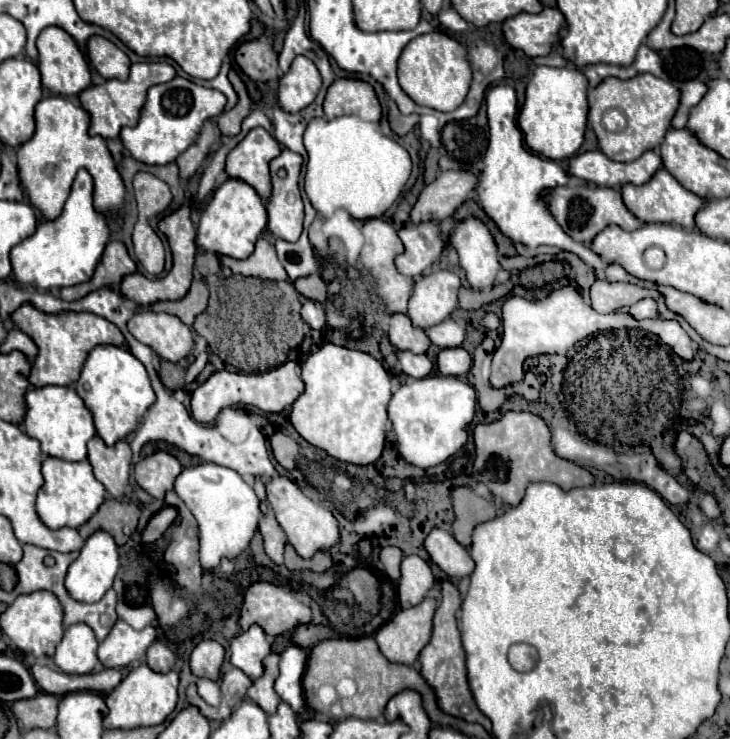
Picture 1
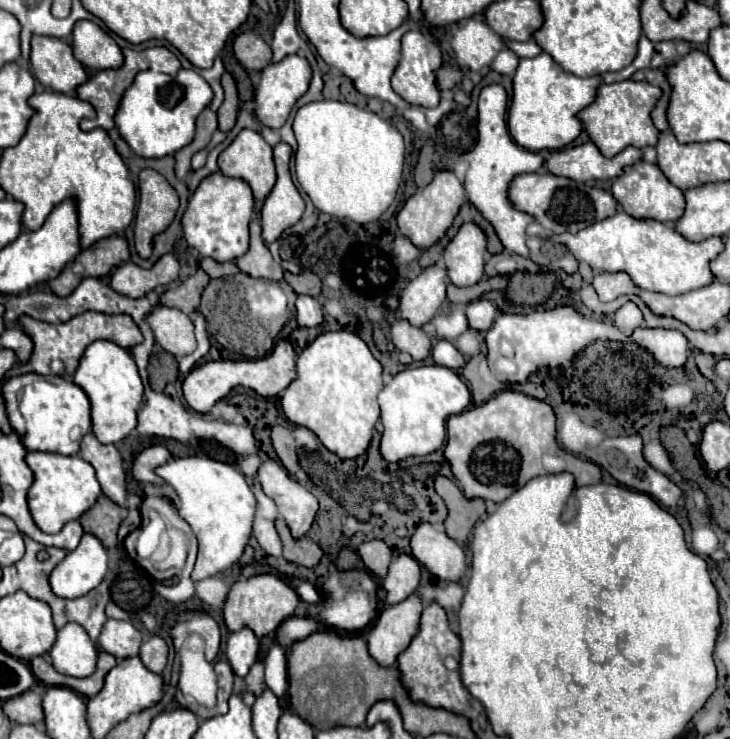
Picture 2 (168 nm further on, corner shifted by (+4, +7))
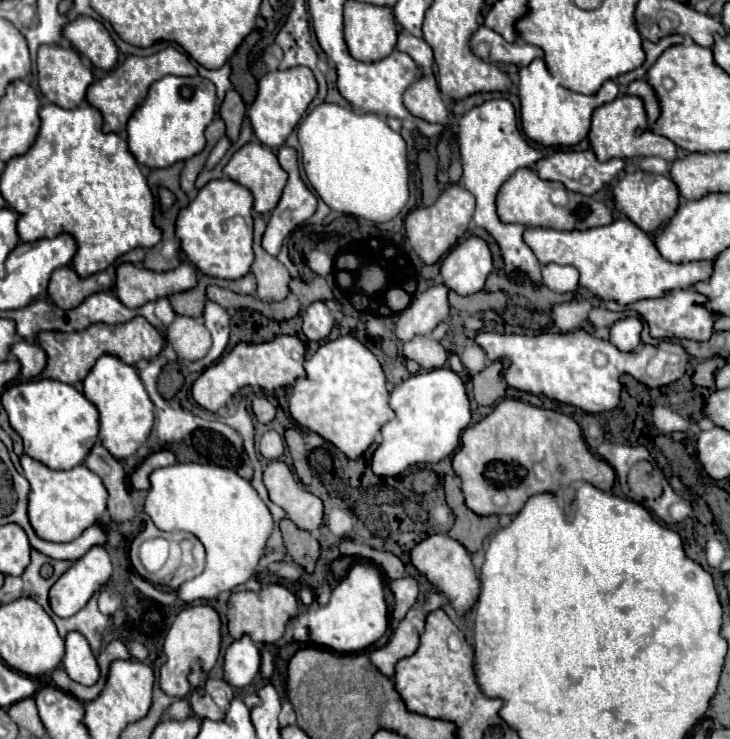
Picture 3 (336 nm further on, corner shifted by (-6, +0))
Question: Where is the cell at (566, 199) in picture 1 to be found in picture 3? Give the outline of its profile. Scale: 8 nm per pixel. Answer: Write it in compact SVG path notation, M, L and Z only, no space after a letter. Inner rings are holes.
M518 169L504 183L504 189L500 189L500 197L496 199L500 217L504 217L504 221L516 221L526 227L544 227L544 229L556 229L556 231L592 229L592 227L610 225L614 221L612 207L608 207L604 201L598 201L596 197L588 197L582 193L566 191L568 195L566 205L554 205L550 199L554 189L562 189L562 187L552 181L542 181L534 169Z

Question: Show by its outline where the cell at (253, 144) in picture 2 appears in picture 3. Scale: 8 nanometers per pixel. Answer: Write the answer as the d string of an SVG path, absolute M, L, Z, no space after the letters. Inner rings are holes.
M250 141L242 149L238 149L232 155L232 159L228 161L228 165L224 167L224 175L228 175L232 181L236 181L252 191L256 213L268 213L278 205L282 189L284 189L286 179L288 179L288 175L284 173L284 169L280 167L280 163L276 159L276 153L258 141Z

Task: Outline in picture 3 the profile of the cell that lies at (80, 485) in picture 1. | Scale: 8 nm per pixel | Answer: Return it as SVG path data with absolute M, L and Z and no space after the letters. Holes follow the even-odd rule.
M22 455L20 463L24 477L30 481L30 523L40 539L56 543L74 541L86 527L96 525L100 515L106 511L108 493L104 489L104 483L86 465L78 465L68 471L54 471L28 455Z

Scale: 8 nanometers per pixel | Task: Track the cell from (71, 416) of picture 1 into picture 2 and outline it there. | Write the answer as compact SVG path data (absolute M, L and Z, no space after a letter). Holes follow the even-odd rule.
M22 374L8 378L2 386L6 416L12 430L18 434L26 450L54 452L72 456L78 454L82 436L92 428L90 400L86 392L64 376Z

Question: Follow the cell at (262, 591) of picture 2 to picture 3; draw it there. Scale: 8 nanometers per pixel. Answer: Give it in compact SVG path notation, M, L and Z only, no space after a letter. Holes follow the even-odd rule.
M264 585L260 591L238 591L230 597L228 607L228 633L234 639L240 639L242 635L250 635L254 643L276 643L284 631L290 619L298 615L298 599L292 591L288 591L284 585Z

